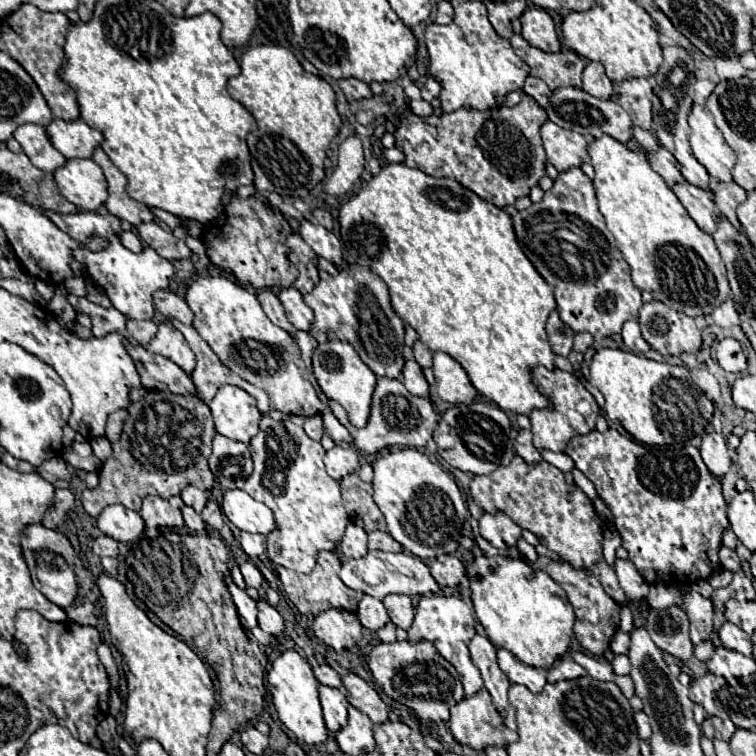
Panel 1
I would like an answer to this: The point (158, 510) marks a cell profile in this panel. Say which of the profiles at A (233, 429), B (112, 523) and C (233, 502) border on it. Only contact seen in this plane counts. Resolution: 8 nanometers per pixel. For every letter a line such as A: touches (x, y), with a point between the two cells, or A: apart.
A: apart
B: touches (144, 524)
C: apart

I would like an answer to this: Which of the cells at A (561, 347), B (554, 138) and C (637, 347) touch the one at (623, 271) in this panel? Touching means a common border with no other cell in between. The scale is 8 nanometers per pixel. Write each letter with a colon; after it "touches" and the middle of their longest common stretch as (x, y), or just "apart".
A: touches (564, 322)
B: touches (570, 167)
C: touches (626, 321)

